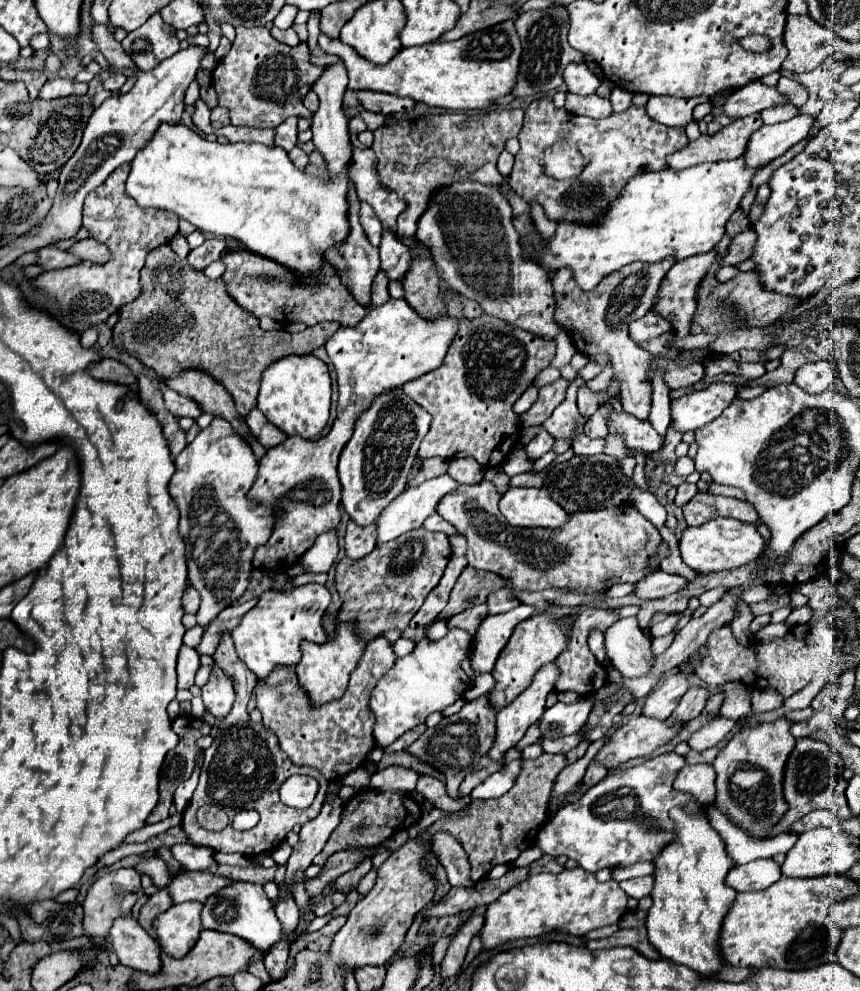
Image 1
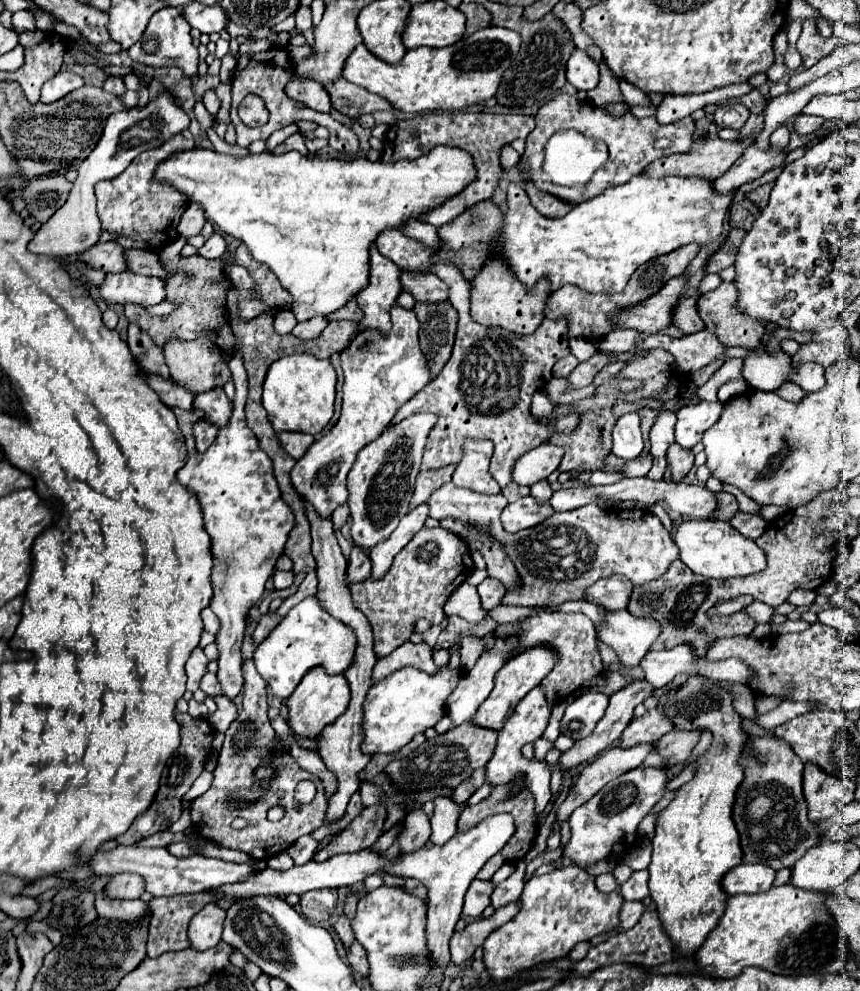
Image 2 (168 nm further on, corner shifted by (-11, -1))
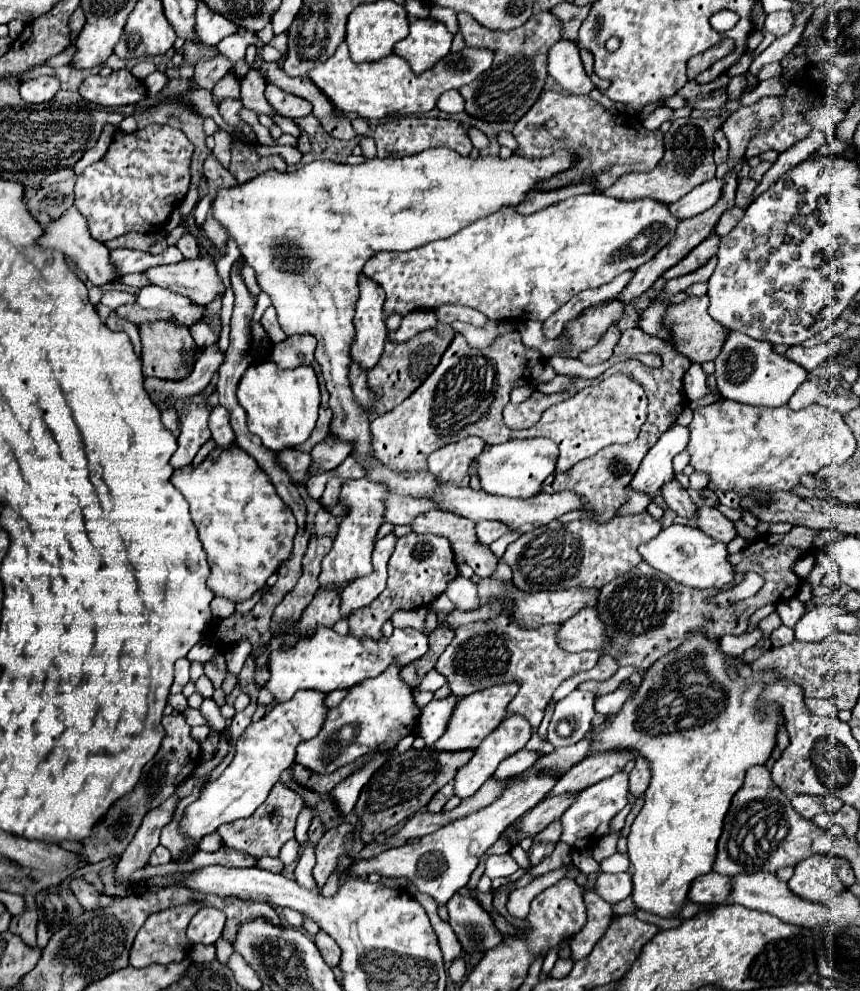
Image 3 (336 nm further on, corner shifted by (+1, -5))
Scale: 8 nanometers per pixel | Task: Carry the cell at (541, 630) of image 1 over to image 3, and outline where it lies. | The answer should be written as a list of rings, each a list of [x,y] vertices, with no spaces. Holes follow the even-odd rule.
[[[502,683],[502,685],[494,685],[488,687],[484,691],[476,691],[472,695],[466,695],[458,701],[458,707],[454,709],[454,715],[450,719],[450,727],[446,729],[446,733],[432,745],[432,747],[440,747],[440,751],[458,751],[458,749],[476,749],[482,739],[486,735],[490,735],[504,719],[506,715],[506,707],[508,703],[514,699],[514,695],[518,693],[520,683]]]

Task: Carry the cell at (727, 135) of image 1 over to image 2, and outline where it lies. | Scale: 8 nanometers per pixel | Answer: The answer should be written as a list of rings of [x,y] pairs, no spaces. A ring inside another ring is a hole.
[[[720,137],[704,139],[702,147],[692,143],[690,151],[662,157],[650,163],[642,173],[650,177],[702,177],[702,179],[718,179],[724,175],[730,165],[742,155],[742,151],[750,145],[750,141],[724,141]]]

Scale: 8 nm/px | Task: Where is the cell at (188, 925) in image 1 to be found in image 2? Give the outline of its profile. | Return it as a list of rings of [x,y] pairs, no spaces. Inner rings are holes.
[[[212,903],[204,907],[198,915],[194,915],[188,927],[188,937],[190,937],[192,947],[198,951],[216,947],[222,939],[224,917],[226,917],[226,911]]]

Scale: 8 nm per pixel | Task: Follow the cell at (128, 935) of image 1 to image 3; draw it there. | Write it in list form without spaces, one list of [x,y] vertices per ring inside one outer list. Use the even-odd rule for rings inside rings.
[[[80,875],[70,879],[70,889],[74,891],[76,899],[80,901],[80,905],[86,911],[94,911],[94,909],[100,907],[100,893],[98,893],[98,889],[92,883],[80,879]]]

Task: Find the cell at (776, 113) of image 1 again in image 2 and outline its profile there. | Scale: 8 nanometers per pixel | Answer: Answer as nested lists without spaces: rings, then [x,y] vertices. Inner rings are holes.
[[[786,125],[778,127],[772,135],[770,135],[770,145],[772,147],[786,147],[788,145],[788,137],[790,137],[790,129]]]

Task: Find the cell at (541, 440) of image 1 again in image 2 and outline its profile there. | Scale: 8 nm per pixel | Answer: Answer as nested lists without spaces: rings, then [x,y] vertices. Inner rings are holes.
[[[542,443],[518,457],[518,463],[514,463],[512,467],[512,481],[518,485],[532,487],[534,483],[548,479],[548,475],[558,469],[562,457],[562,447]]]

